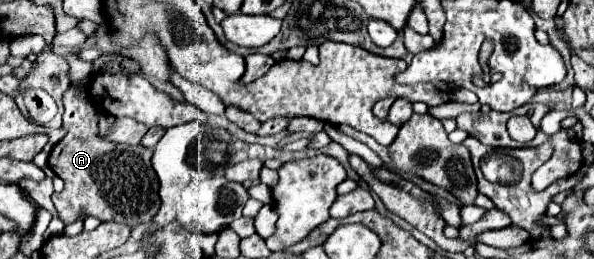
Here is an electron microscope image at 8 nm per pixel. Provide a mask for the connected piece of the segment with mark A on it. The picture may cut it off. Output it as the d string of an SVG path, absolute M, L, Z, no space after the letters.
M70 87L64 97L66 137L52 149L50 167L66 183L62 193L52 195L58 219L64 223L76 221L82 213L94 215L100 221L116 221L130 227L152 221L160 209L158 177L152 169L152 149L142 145L118 145L98 137L100 111L94 101L80 89Z

